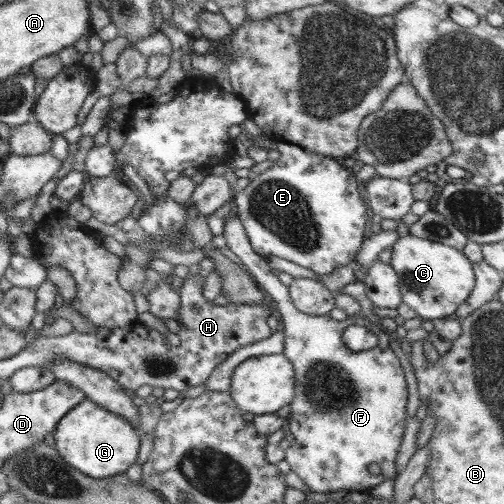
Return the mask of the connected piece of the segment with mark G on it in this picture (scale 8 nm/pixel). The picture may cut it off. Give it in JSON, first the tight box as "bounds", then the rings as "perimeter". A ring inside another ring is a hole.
{"bounds":[54,399,140,479],"perimeter":[[[84,399],[76,404],[66,416],[56,424],[54,432],[56,451],[72,468],[92,476],[104,479],[126,472],[137,462],[140,452],[140,435],[132,423],[100,407],[91,400]]]}

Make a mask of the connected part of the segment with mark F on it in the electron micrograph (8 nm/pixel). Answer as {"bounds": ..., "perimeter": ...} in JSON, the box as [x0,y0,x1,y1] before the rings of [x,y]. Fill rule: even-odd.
{"bounds":[224,212,408,492],"perimeter":[[[231,212],[224,219],[224,232],[228,248],[240,258],[248,268],[249,275],[257,282],[272,303],[272,309],[281,315],[280,329],[284,332],[284,351],[281,353],[290,360],[294,368],[294,398],[290,401],[288,430],[294,436],[292,446],[285,450],[284,460],[290,465],[300,480],[314,492],[368,492],[383,481],[396,479],[399,476],[397,456],[405,434],[406,404],[408,388],[400,360],[389,344],[389,335],[381,325],[377,325],[362,314],[335,320],[330,315],[316,316],[300,312],[292,303],[289,287],[284,285],[277,275],[272,273],[266,258],[256,254],[242,226],[240,219]],[[351,324],[365,326],[379,338],[379,343],[370,350],[354,352],[342,340],[342,333]],[[374,463],[380,467],[382,474],[374,476],[368,471],[368,465]]]}

